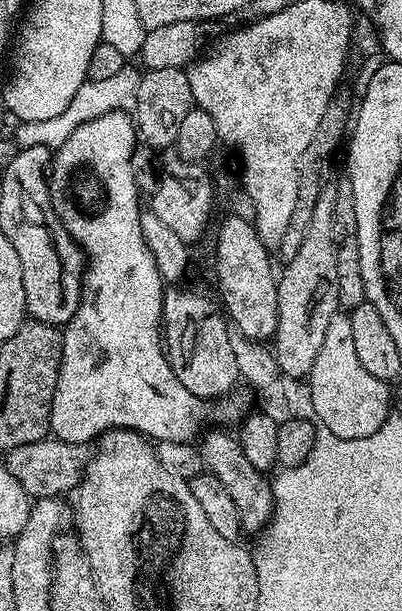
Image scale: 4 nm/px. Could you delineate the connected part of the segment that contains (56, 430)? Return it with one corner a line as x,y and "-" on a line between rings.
103,111
95,114
93,119
84,121
79,125
78,128
72,133
72,137
68,137
68,141
64,141
64,145
60,145
53,152
52,158
48,164
48,182
50,185
50,204
52,206
53,214
58,216
58,220
64,225
64,229
68,229
68,233
72,238
78,242
78,248
82,250
84,256
84,270
82,273
82,296
78,302
78,308
76,313
65,323
61,328
62,333
62,360
60,361
60,373
58,374
58,380
56,381
56,393
52,397
52,413
50,414
50,430
49,434
55,439
64,441
65,443
85,443
87,445
93,444
97,440
98,436
105,433
105,431
114,431
117,427
123,427
126,431
138,431
142,435
146,436
147,440
150,441
176,441
177,443
190,443
191,441
197,440
199,436
203,434
206,422
210,419
210,407
212,407
211,400
201,399
196,397
192,393
188,393
188,389
184,389
184,385
180,385
180,381
176,378
176,373
172,373
172,365
169,359
166,357
164,350
164,339
160,334
160,324
162,321
162,296
164,294
164,280
161,273
156,269
156,261
152,257
152,253
148,249
148,245
144,241
142,236
142,230
140,229
140,217
143,213
143,208
138,207
138,199
140,200
140,192
136,185
136,177
132,173
132,153
136,144
139,142
137,130
134,125
134,120
125,111

